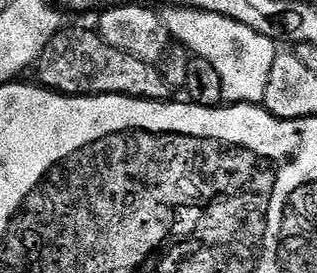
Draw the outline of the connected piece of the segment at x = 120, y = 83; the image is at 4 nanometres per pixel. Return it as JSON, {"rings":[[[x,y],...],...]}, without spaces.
{"rings":[[[94,29],[59,30],[39,57],[38,70],[38,81],[46,89],[72,98],[96,98],[102,94],[112,94],[122,98],[140,98],[143,102],[165,102],[173,94],[156,63],[137,60],[137,56],[129,56],[129,52],[112,48],[101,40]]]}

